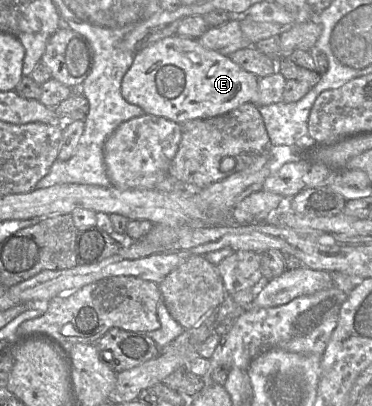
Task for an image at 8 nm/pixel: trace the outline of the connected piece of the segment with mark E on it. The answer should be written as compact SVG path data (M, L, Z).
M176 34L149 45L135 55L122 79L121 94L128 103L141 107L146 114L182 124L188 120L223 115L245 103L256 103L258 82L255 74L244 70L228 56L203 47L198 39Z

